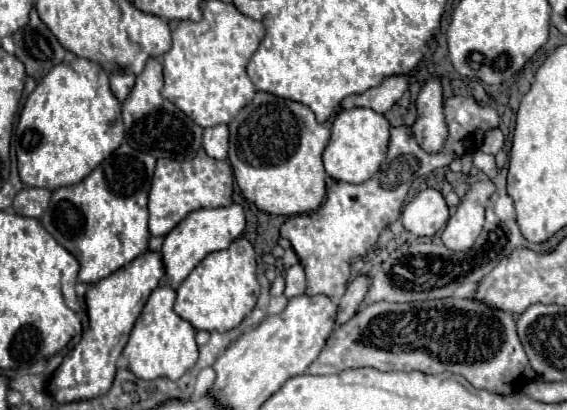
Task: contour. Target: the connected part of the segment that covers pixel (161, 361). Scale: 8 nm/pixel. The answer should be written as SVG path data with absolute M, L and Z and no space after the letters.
M167 284L157 286L151 292L141 316L137 318L129 342L123 350L123 356L129 362L129 370L141 380L157 380L157 378L177 380L197 362L195 330L189 322L185 322L175 314L173 302L175 290Z

